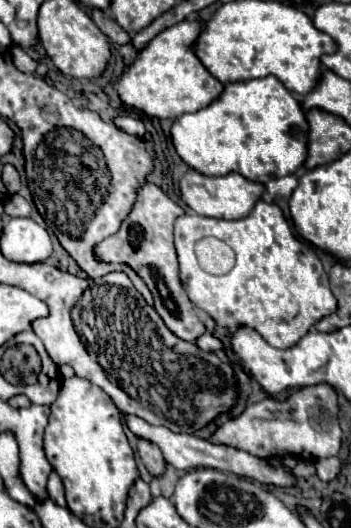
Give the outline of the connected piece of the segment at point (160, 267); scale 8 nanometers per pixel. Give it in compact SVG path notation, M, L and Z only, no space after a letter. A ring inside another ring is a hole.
M146 182L138 192L134 208L130 210L128 218L122 222L120 232L100 242L96 246L96 254L102 262L128 264L150 288L154 296L154 308L162 316L164 324L178 338L186 342L196 342L206 332L206 328L202 320L196 316L196 308L188 300L178 274L178 260L172 242L172 224L180 214L184 214L184 210L174 200L170 200L158 186Z

